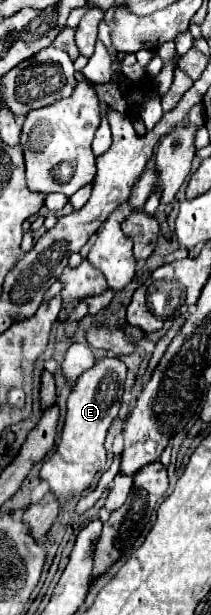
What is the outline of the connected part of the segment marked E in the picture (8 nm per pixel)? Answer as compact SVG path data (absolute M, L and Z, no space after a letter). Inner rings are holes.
M114 356L100 358L94 364L94 368L86 370L76 380L74 390L68 396L68 412L60 444L40 468L40 480L50 484L50 492L56 498L82 494L84 490L90 488L90 482L96 476L96 472L104 468L106 464L104 438L108 426L118 414L120 400L124 394L124 380L126 380L126 364Z

